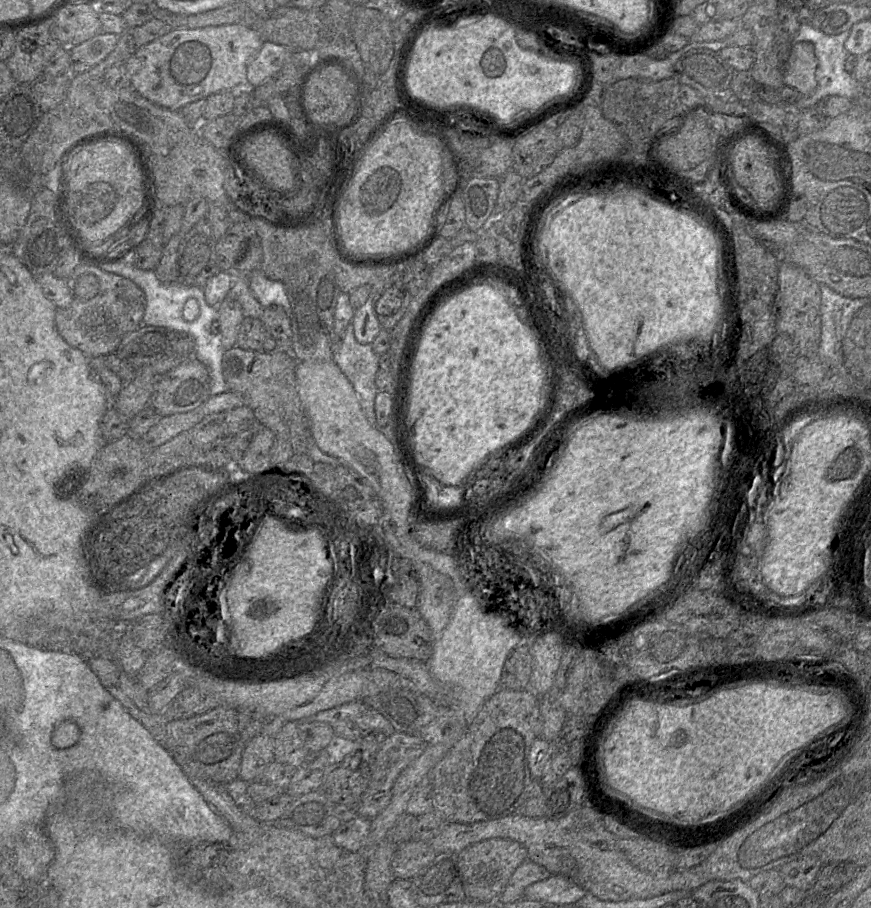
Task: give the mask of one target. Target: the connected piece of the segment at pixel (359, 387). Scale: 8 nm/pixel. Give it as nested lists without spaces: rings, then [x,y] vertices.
[[[352,323],[340,339],[335,339],[333,361],[353,385],[362,411],[373,427],[377,427],[375,399],[379,358],[371,344],[360,344],[356,340]]]

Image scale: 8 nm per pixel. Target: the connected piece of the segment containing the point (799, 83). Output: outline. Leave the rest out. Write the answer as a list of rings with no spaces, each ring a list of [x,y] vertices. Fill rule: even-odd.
[[[791,38],[791,50],[784,68],[783,84],[795,88],[802,96],[813,94],[816,89],[816,69],[818,60],[815,56],[813,43],[809,41],[793,42]]]

